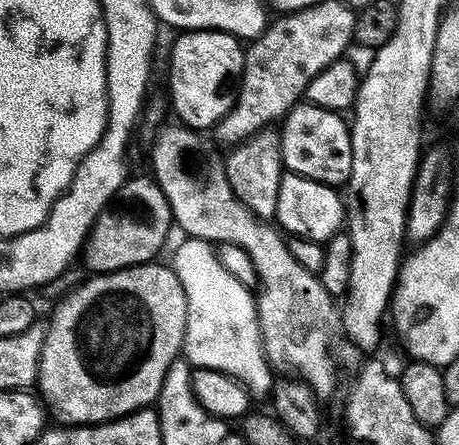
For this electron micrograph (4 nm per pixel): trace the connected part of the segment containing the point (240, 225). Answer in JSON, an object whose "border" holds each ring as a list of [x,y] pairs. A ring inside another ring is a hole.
{"border":[[[187,126],[174,129],[165,127],[156,145],[152,148],[152,168],[155,181],[165,192],[172,207],[173,221],[184,231],[185,237],[194,240],[206,240],[216,246],[221,242],[242,246],[256,267],[256,273],[262,287],[258,292],[258,307],[260,309],[260,338],[264,342],[264,352],[273,369],[285,368],[295,374],[307,387],[320,398],[325,398],[336,388],[336,360],[332,357],[332,348],[322,333],[316,333],[316,304],[333,303],[334,297],[323,286],[317,273],[304,269],[301,262],[294,258],[289,248],[289,241],[282,235],[281,229],[275,223],[261,220],[246,207],[234,194],[228,177],[228,166],[225,157],[220,157],[221,149],[207,135]]]}

